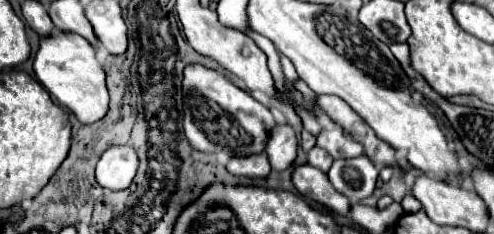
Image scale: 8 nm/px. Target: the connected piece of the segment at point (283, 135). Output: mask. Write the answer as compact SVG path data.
M275 127L273 135L267 143L267 155L273 171L285 171L293 165L297 157L297 135L293 127Z

